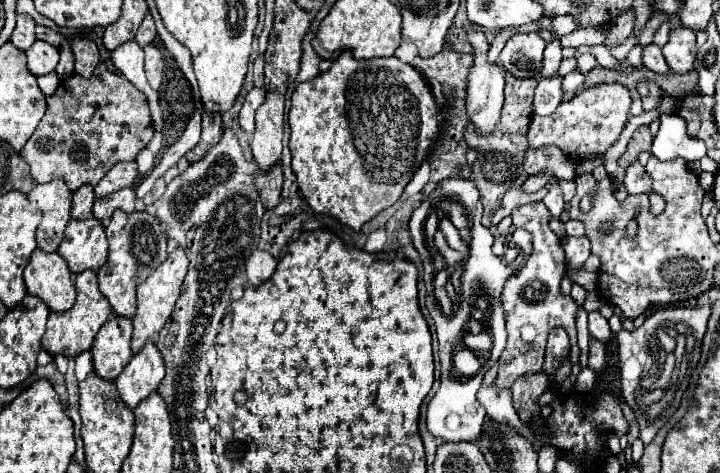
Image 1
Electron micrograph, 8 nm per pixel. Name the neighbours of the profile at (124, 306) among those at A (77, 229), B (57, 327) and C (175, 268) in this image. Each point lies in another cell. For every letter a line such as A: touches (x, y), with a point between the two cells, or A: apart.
A: touches (107, 250)
B: touches (103, 294)
C: touches (143, 282)

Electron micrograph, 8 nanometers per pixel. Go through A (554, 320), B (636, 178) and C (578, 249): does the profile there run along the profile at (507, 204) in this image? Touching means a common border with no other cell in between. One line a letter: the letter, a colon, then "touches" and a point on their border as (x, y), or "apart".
A: touches (523, 205)
B: apart
C: apart

